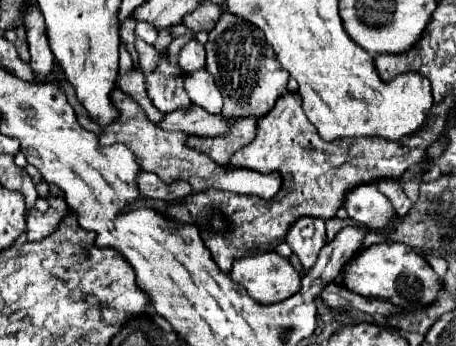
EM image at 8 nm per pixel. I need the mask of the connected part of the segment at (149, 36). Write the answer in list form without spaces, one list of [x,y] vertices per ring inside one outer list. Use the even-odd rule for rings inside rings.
[[[139,22],[135,27],[135,34],[145,40],[148,44],[154,46],[158,32],[152,24]]]

